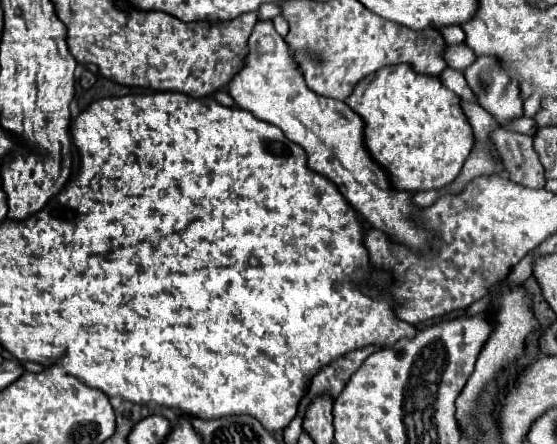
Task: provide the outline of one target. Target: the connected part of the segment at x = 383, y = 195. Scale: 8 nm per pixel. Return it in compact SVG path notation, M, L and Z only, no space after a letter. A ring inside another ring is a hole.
M257 20L249 38L249 46L251 54L247 56L245 68L231 80L227 88L237 106L251 112L259 120L267 120L269 124L279 126L291 142L303 146L307 152L307 168L327 176L371 226L383 230L395 242L425 250L429 246L431 234L411 220L411 214L417 210L411 204L411 194L393 190L385 170L381 170L381 166L371 160L363 144L361 116L355 114L345 102L315 96L315 92L307 88L303 74L297 70L291 58L289 46L275 32L271 20ZM263 36L271 36L275 48L261 54L259 40Z

